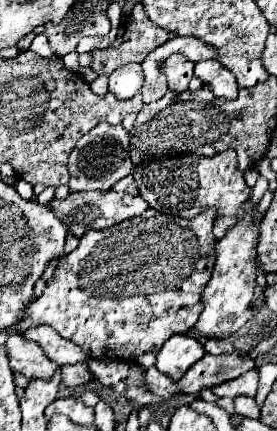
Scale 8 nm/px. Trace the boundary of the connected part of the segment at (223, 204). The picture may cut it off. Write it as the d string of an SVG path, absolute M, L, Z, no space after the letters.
M233 149L217 153L215 157L149 157L135 167L135 183L139 195L149 203L151 209L193 219L207 207L217 209L215 237L221 239L229 227L235 225L241 205L249 199L251 189L243 179L243 173L237 169L237 153Z

